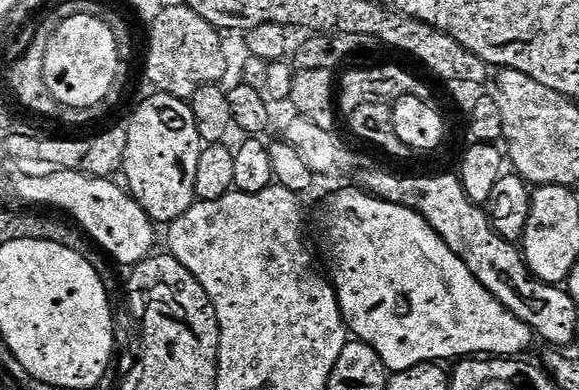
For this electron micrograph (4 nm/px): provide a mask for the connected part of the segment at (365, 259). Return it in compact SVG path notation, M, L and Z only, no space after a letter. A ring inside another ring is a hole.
M358 186L342 188L323 202L318 228L322 231L322 248L330 259L328 276L338 295L347 329L376 350L391 373L479 354L518 358L526 354L522 352L529 350L530 343L535 343L535 333L529 326L520 322L487 288L480 286L472 270L443 242L422 214L382 200Z

